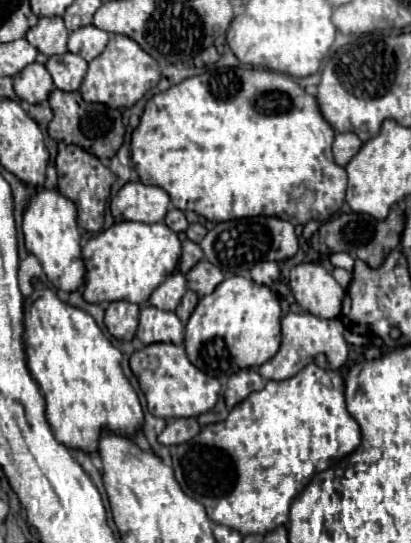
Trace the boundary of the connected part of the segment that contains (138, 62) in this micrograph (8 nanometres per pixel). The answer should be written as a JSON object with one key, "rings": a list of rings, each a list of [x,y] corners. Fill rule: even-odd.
{"rings":[[[112,34],[106,50],[88,64],[88,72],[82,80],[80,94],[86,102],[102,102],[106,106],[132,108],[152,86],[158,84],[158,80],[158,62],[128,36]]]}

